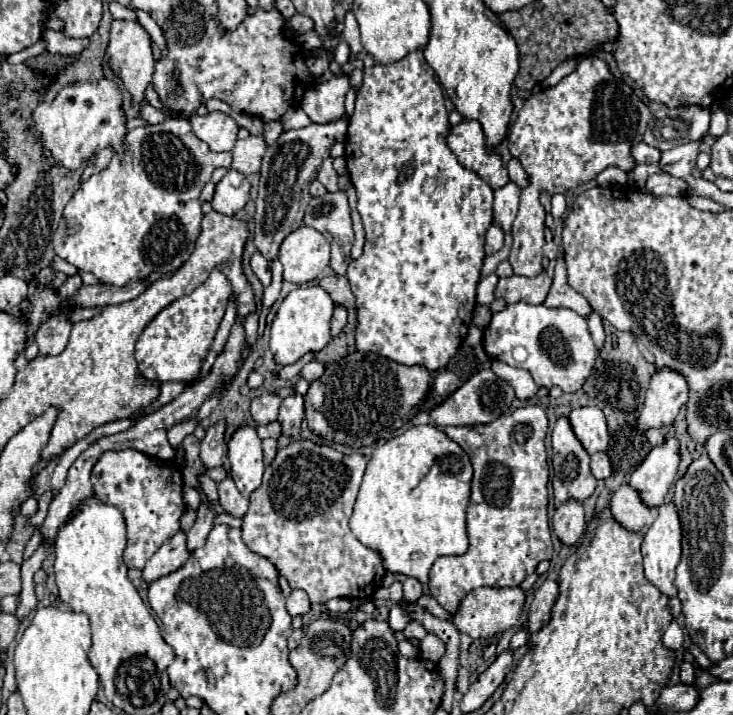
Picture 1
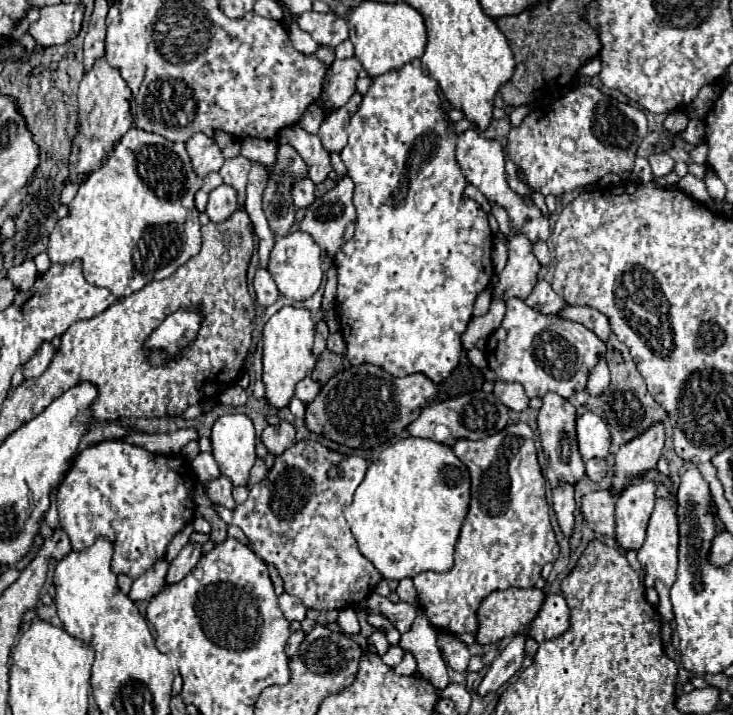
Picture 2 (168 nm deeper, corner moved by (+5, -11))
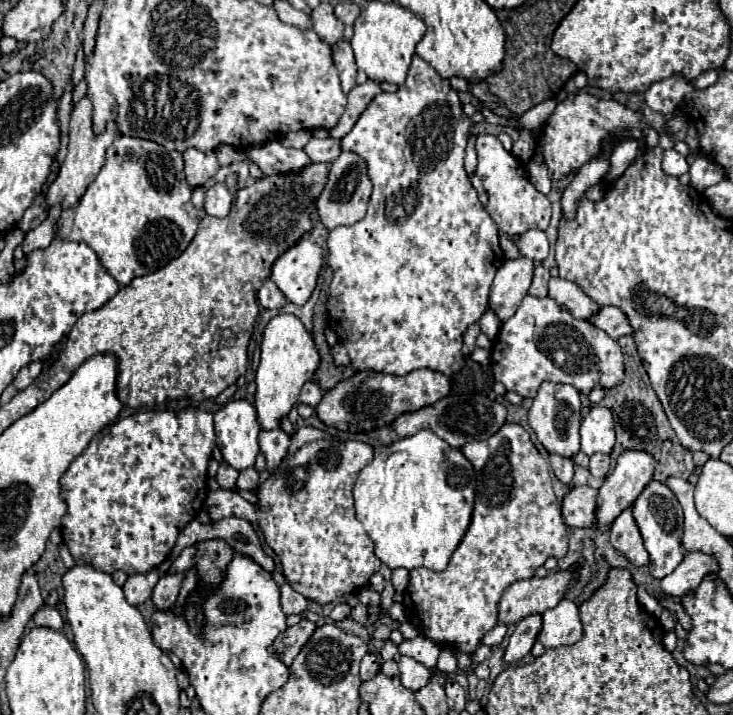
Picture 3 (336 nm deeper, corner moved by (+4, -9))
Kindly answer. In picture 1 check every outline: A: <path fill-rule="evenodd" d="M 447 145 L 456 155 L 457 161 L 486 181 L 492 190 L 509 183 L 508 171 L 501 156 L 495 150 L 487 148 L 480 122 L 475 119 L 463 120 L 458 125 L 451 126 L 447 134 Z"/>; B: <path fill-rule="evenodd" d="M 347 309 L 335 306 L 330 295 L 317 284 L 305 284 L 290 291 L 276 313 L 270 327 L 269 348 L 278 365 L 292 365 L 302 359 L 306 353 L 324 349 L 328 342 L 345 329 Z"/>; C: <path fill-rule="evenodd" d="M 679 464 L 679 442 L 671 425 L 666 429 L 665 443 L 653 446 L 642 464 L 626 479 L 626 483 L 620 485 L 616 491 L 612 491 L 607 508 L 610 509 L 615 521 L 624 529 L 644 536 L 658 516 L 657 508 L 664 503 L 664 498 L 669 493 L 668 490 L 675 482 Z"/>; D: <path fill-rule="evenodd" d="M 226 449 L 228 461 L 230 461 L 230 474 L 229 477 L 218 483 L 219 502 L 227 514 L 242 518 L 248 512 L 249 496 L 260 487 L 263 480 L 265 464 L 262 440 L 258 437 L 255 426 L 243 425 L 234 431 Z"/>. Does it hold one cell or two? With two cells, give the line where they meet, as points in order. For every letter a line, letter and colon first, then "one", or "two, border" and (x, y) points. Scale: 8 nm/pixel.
A: one
B: two, border (335, 306), (329, 320), (329, 335), (332, 338)
C: two, border (626, 483), (635, 490), (645, 504), (650, 508), (656, 508)
D: two, border (229, 477), (233, 480), (237, 490), (248, 498)

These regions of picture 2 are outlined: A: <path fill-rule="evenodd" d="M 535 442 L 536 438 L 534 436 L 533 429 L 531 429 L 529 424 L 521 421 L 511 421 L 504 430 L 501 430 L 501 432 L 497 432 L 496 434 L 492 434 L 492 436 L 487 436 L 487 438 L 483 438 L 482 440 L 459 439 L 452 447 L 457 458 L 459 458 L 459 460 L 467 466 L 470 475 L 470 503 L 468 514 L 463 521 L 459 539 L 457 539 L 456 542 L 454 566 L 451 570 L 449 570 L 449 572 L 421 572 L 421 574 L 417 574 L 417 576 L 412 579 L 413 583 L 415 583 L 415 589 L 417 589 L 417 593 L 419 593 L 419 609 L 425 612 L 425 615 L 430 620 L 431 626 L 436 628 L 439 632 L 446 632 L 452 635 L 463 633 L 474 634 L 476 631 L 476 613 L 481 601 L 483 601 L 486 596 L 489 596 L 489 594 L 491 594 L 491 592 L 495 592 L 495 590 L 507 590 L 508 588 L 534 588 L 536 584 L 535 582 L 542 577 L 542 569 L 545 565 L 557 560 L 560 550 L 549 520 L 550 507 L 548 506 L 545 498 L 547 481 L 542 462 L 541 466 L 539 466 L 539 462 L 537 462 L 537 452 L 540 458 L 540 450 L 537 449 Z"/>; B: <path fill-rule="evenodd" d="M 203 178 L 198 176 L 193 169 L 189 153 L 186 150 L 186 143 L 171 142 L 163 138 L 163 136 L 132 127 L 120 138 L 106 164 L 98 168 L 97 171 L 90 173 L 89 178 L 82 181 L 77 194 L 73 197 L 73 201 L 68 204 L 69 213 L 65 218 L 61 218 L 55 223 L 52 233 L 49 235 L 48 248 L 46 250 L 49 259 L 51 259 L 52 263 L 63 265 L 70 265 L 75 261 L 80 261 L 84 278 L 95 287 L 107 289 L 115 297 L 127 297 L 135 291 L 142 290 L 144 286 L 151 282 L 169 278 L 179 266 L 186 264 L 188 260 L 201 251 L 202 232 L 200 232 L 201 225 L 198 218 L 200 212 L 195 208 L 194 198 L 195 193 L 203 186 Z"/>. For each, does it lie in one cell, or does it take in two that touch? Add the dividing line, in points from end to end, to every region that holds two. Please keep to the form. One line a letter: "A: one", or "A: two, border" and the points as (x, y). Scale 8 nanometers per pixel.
A: one
B: one

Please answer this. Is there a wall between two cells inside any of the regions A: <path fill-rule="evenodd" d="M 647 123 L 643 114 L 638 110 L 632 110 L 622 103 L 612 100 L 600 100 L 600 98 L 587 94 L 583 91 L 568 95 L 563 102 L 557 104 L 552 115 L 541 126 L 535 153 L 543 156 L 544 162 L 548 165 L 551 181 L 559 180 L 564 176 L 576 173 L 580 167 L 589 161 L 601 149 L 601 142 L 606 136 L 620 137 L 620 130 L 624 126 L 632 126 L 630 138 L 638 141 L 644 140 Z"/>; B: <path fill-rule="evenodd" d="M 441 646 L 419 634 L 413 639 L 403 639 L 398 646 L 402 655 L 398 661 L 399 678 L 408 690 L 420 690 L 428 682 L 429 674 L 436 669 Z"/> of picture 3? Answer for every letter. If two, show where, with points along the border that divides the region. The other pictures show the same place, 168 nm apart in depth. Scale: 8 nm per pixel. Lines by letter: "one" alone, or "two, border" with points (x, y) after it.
A: one
B: two, border (402, 655), (413, 657), (430, 671)

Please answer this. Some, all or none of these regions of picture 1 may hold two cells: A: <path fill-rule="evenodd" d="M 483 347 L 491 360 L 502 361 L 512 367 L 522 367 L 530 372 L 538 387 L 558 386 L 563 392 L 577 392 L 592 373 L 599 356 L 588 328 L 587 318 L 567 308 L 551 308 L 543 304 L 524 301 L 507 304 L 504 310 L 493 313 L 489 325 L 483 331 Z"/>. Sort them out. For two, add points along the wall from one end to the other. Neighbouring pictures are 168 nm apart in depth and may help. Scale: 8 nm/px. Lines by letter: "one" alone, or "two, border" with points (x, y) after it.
A: one

